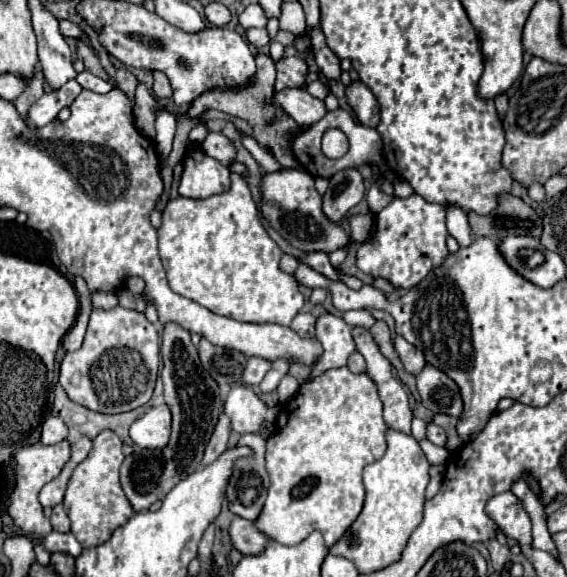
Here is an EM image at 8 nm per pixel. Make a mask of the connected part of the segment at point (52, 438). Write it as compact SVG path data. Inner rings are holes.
M49 416L41 426L41 444L57 444L67 438L67 426L61 418Z

